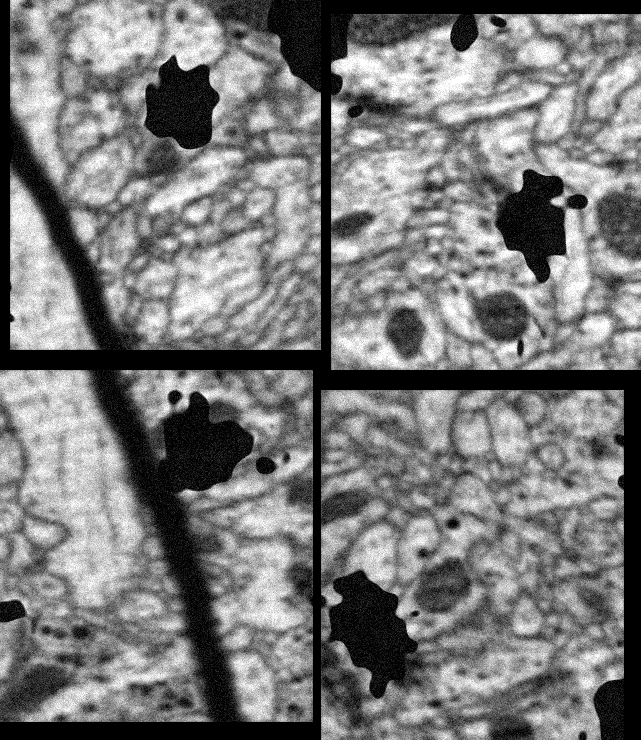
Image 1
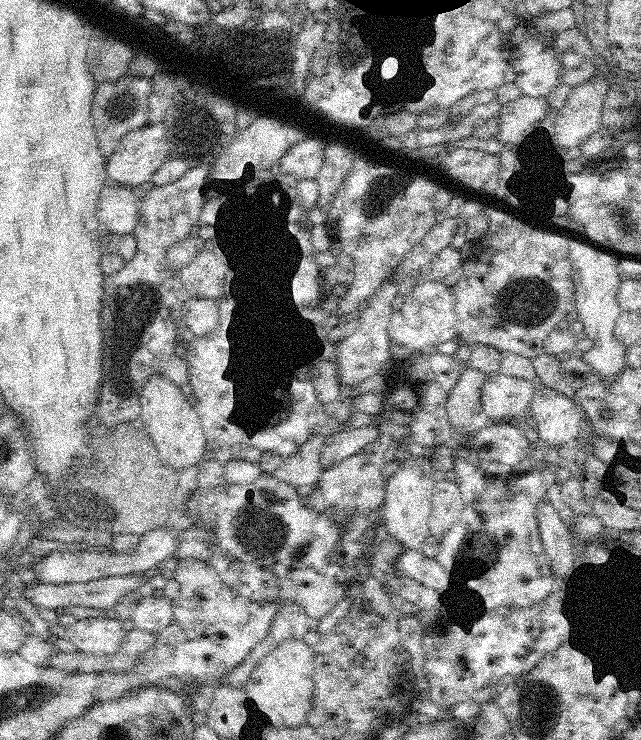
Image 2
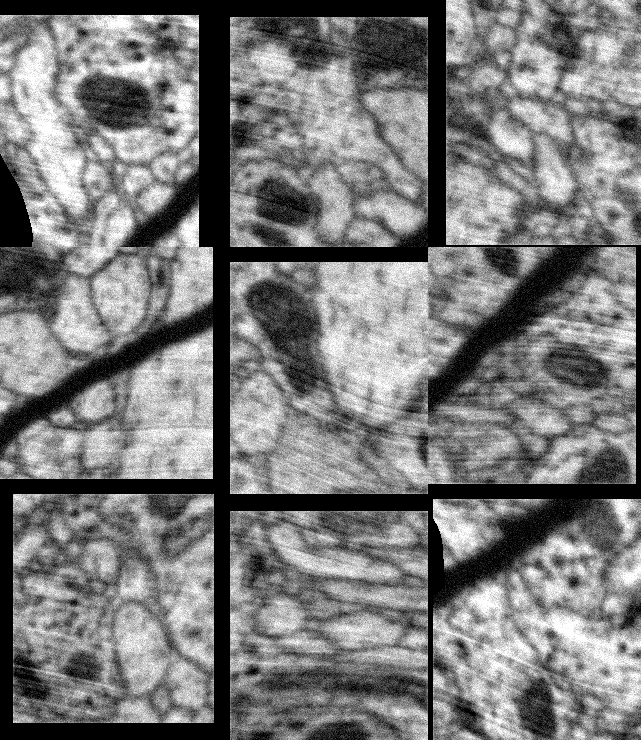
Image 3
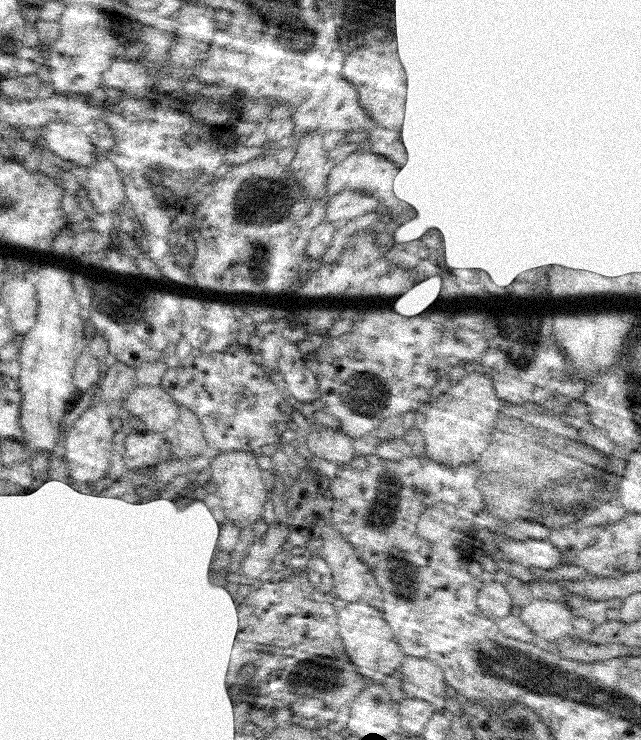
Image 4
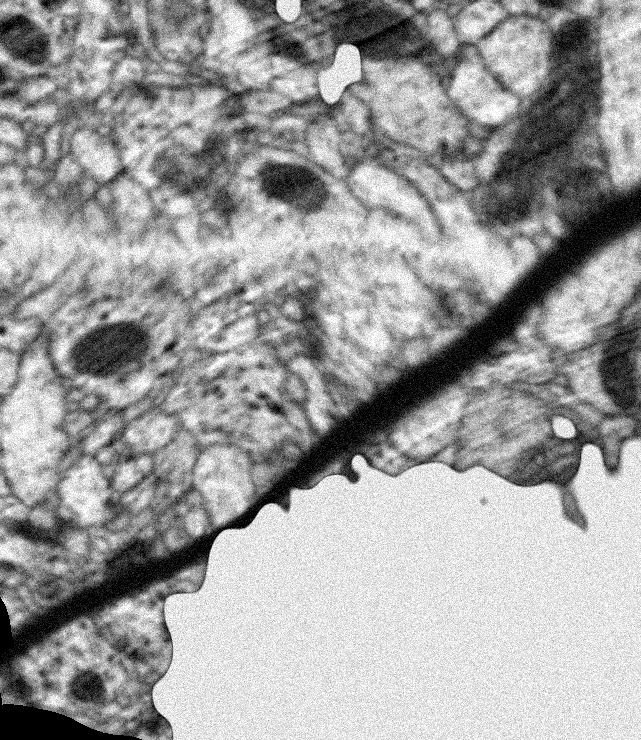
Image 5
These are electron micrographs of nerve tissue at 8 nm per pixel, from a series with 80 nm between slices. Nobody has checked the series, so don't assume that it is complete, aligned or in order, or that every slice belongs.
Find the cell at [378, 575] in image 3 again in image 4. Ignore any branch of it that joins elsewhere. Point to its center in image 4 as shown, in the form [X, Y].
[540, 555]

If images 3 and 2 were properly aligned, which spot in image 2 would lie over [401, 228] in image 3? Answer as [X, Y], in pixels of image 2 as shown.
[276, 145]

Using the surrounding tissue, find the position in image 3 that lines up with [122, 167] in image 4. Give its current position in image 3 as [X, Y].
[576, 178]

